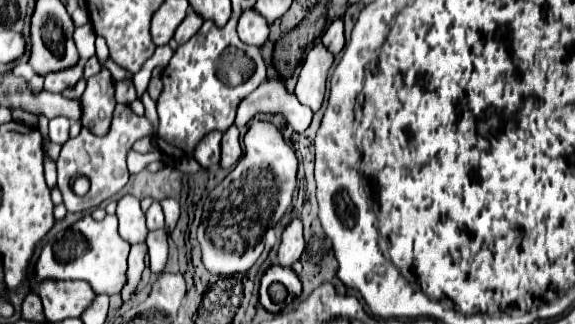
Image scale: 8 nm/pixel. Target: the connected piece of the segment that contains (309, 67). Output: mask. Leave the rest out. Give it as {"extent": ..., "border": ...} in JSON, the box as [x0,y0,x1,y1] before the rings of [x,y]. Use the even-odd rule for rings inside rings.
{"extent":[295,39,331,111],"border":[[[317,39],[301,61],[301,73],[295,87],[297,99],[311,107],[311,111],[319,111],[325,99],[325,81],[331,65],[331,53],[323,47],[321,39]]]}

